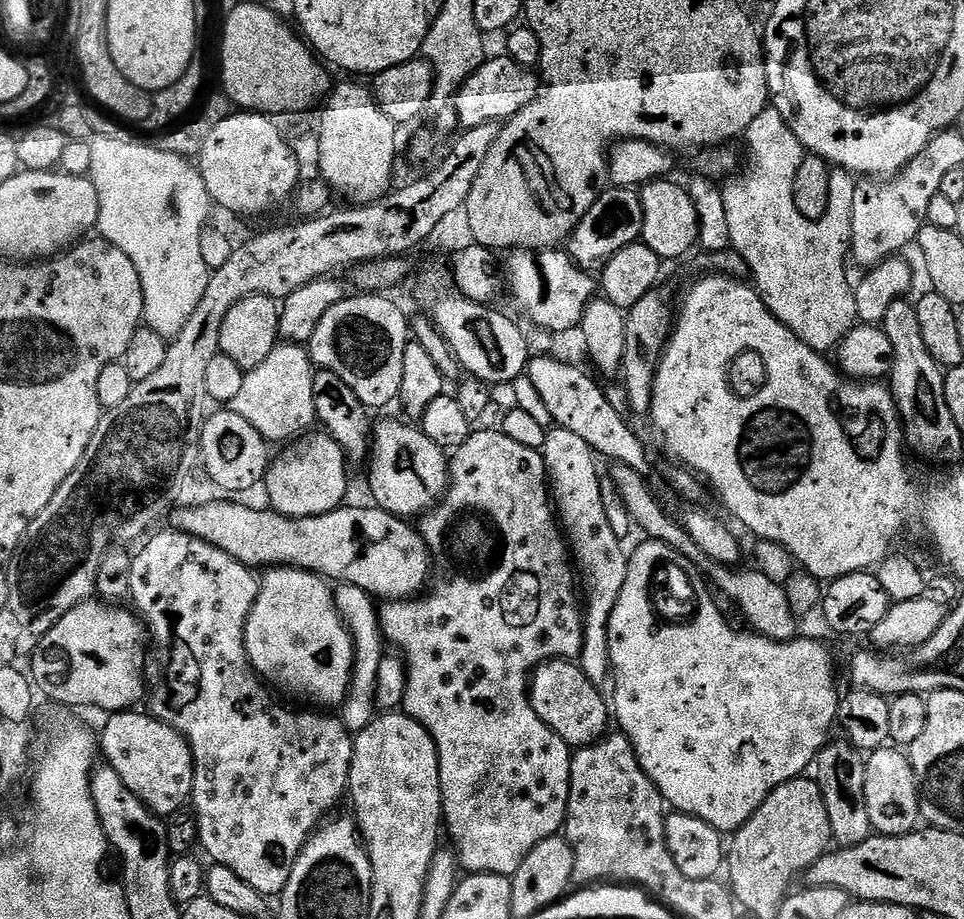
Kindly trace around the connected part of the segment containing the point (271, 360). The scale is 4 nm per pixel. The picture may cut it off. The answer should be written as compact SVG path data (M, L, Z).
M293 342L278 344L265 362L245 375L241 393L234 402L234 410L271 443L299 437L317 421L313 386L315 373L309 351L305 347Z

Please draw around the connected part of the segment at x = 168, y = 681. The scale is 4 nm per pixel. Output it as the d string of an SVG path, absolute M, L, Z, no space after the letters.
M173 530L173 532L160 532L157 531L155 535L151 537L152 541L149 542L148 545L145 546L144 549L139 553L138 551L132 557L132 573L130 574L130 582L132 583L132 590L130 593L131 599L134 601L136 599L136 604L141 608L142 611L145 612L148 616L157 616L158 619L161 620L164 625L160 628L160 636L164 640L168 640L164 644L164 648L168 652L160 652L156 657L149 659L146 664L146 684L150 691L146 696L146 704L149 704L151 715L155 716L156 719L162 721L164 724L169 724L171 728L175 728L177 732L180 733L181 736L184 737L185 740L188 741L188 746L190 749L191 759L194 761L194 771L196 774L196 781L192 784L192 795L190 797L191 807L196 807L194 809L194 815L196 818L196 830L201 841L204 840L212 840L213 848L212 848L212 856L217 865L224 865L228 868L232 868L233 871L236 872L238 878L240 880L247 880L249 882L255 882L265 874L267 874L271 879L276 880L280 885L284 885L287 880L290 878L290 874L292 873L292 867L294 866L294 862L300 856L300 852L304 849L304 845L307 844L308 839L315 833L316 829L320 827L322 821L329 815L328 811L331 810L332 807L335 806L336 803L339 802L340 799L345 799L346 789L348 786L348 775L350 774L350 770L352 769L352 746L354 743L353 733L349 732L347 726L344 725L343 719L336 718L336 720L331 720L331 715L321 714L316 710L304 710L308 712L304 712L302 714L298 714L296 712L287 712L286 709L283 708L280 704L275 704L272 701L273 693L269 691L267 687L262 683L261 677L258 675L255 668L252 667L252 661L248 658L248 653L243 649L243 637L245 624L249 618L249 612L252 609L253 602L256 601L257 594L259 592L259 579L257 575L249 568L244 567L244 565L239 564L237 560L231 560L225 552L220 552L217 547L214 547L210 543L206 543L204 540L200 540L194 536L189 535L188 533L181 532L179 530Z

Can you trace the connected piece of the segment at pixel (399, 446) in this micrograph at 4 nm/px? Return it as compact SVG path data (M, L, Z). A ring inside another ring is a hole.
M384 420L380 425L375 425L370 463L367 465L368 484L376 499L373 500L375 507L401 518L413 518L419 512L427 513L435 509L438 501L447 493L450 460L445 449L436 445L423 430L411 428L411 423L403 423Z

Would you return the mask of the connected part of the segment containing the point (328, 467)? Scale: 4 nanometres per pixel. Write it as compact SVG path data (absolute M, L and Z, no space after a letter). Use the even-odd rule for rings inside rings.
M328 434L312 435L297 439L293 448L286 449L277 460L275 457L262 481L262 488L268 491L268 500L272 503L269 505L281 516L317 516L333 512L345 503L350 464L344 450Z

